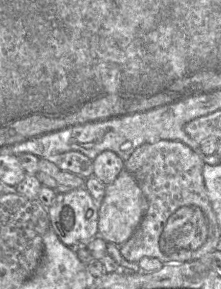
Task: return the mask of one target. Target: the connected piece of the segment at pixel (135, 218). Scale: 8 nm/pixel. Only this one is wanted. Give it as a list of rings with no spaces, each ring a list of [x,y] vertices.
[[[125,168],[117,178],[106,185],[105,196],[98,213],[98,236],[105,242],[121,246],[135,232],[144,217],[148,201],[135,178]]]

